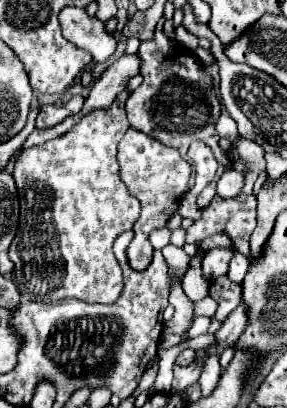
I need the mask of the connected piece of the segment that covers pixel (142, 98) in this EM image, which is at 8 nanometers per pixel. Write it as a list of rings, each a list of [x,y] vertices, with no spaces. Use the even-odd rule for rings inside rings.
[[[164,20],[158,22],[152,40],[140,42],[138,56],[142,60],[142,70],[158,70],[168,62],[168,78],[144,78],[144,82],[126,100],[128,122],[132,128],[142,130],[148,136],[156,136],[156,140],[176,148],[178,152],[186,152],[192,140],[200,140],[212,148],[216,160],[228,160],[226,154],[222,156],[218,146],[220,136],[214,130],[214,124],[220,116],[220,102],[214,94],[212,78],[192,56],[192,52],[186,54],[182,46],[178,48],[176,42],[166,38],[162,24]]]

